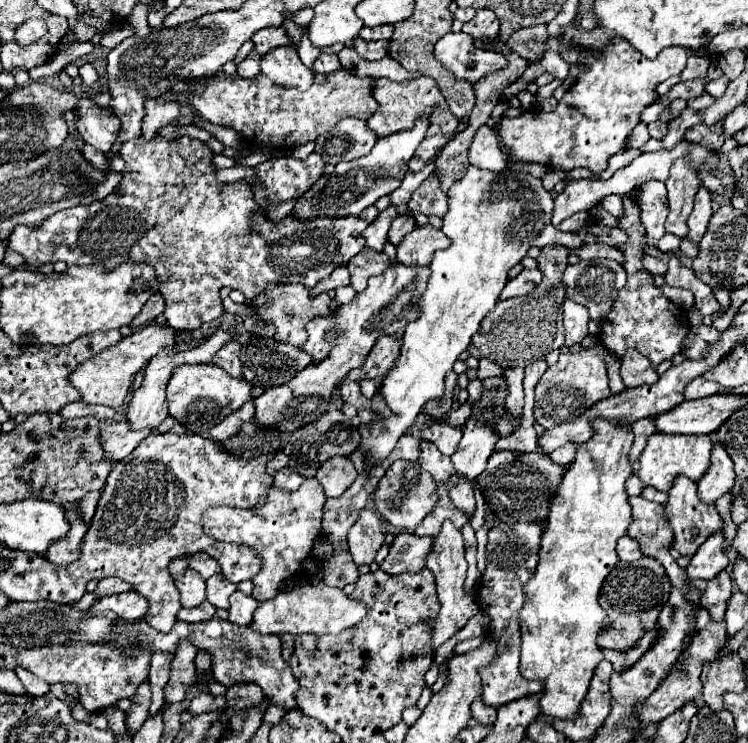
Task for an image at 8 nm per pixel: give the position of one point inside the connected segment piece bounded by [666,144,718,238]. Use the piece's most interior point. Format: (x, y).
(683, 183)

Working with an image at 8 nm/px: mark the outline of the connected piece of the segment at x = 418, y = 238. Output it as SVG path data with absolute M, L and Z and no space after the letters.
M430 224L418 226L398 246L396 260L408 266L430 264L434 252L438 252L440 248L448 248L448 246L450 246L450 238L440 228L434 228Z

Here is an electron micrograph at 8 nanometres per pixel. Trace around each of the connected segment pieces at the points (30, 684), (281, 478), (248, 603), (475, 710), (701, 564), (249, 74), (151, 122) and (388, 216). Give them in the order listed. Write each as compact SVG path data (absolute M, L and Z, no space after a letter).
M18 667L15 670L18 678L25 687L26 693L34 697L42 696L50 690L50 684L46 681L39 679L37 676L34 676L32 673L24 670L23 668Z
M286 468L286 470L280 470L276 476L274 476L274 484L272 486L276 486L276 488L280 488L280 490L296 490L300 484L304 482L304 478L300 476L300 474L294 474L294 470L290 470L290 468Z
M236 590L230 596L230 608L228 608L230 618L228 620L238 624L238 626L248 626L252 622L252 616L254 616L256 608L258 608L258 602L252 596Z
M476 698L472 702L472 718L478 720L482 726L492 726L496 722L496 708L482 702L482 698Z
M716 532L716 536L710 536L692 556L692 562L686 568L688 578L710 580L718 576L730 564L728 556L724 554L724 548L726 548L726 538L722 532Z
M252 50L240 64L238 64L238 74L242 78L254 78L260 74L260 54Z
M152 98L144 102L144 118L142 118L142 136L144 138L156 138L158 130L166 124L172 124L176 116L180 114L180 102L166 102L160 104Z
M388 206L384 212L378 214L378 218L376 218L376 220L364 230L364 234L362 234L368 248L372 248L372 250L376 250L376 252L382 250L382 246L384 246L386 240L388 240L386 234L388 234L390 222L392 222L396 216L398 216L398 212L396 212L394 206Z

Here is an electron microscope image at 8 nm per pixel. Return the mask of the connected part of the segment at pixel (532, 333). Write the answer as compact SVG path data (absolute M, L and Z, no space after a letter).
M546 246L538 256L538 268L542 272L540 286L532 294L500 300L494 310L486 314L480 322L478 334L474 334L472 344L480 350L482 358L506 368L526 368L528 364L544 358L550 350L564 346L564 326L562 326L562 304L566 300L566 290L562 284L564 268L568 266L568 248Z

